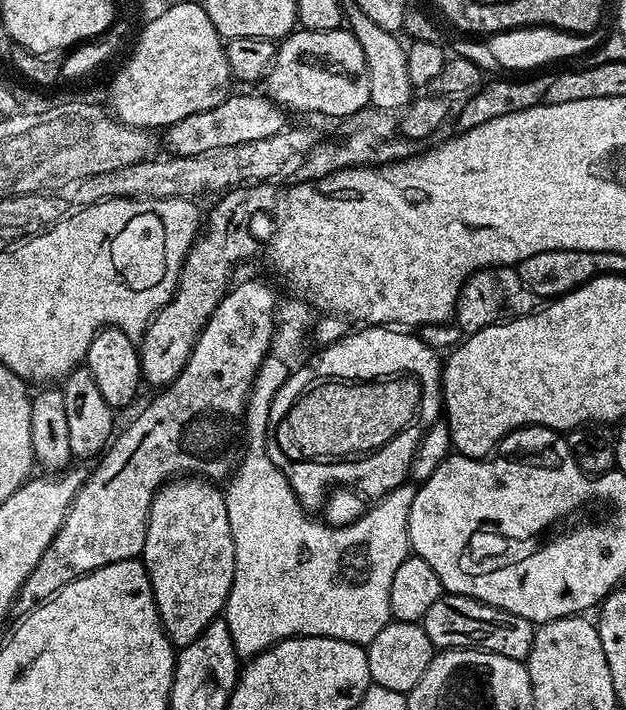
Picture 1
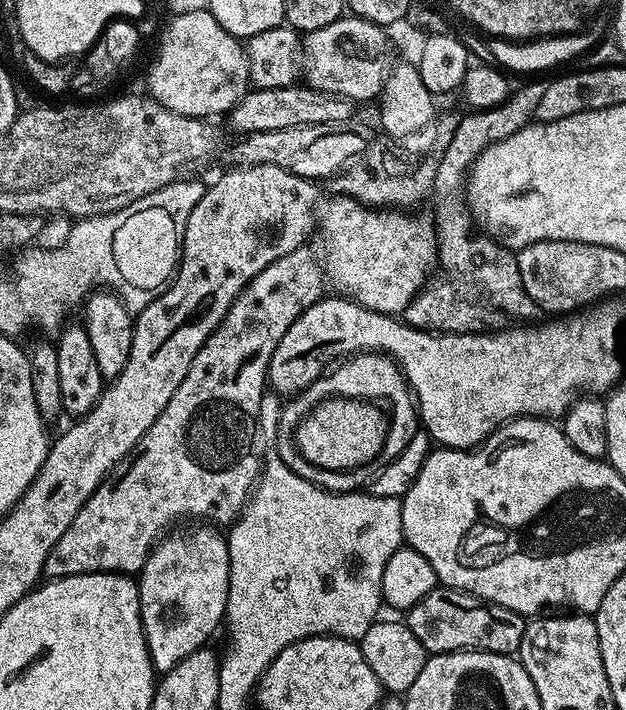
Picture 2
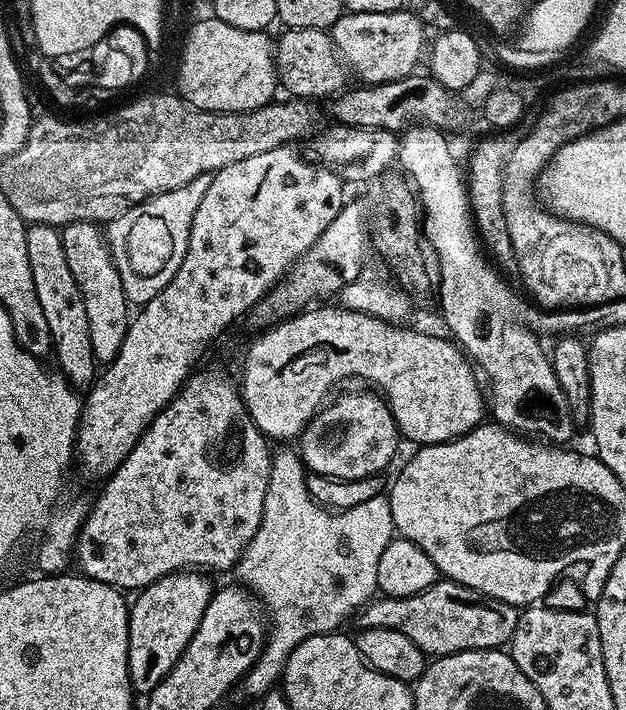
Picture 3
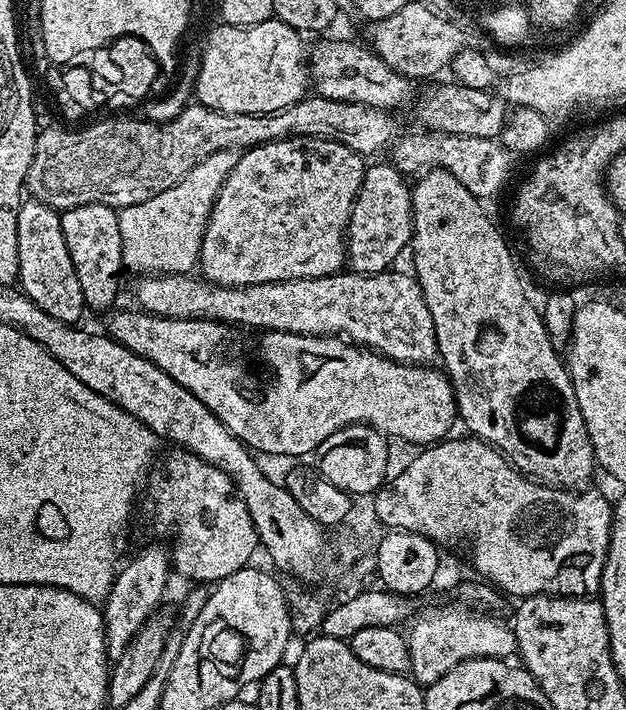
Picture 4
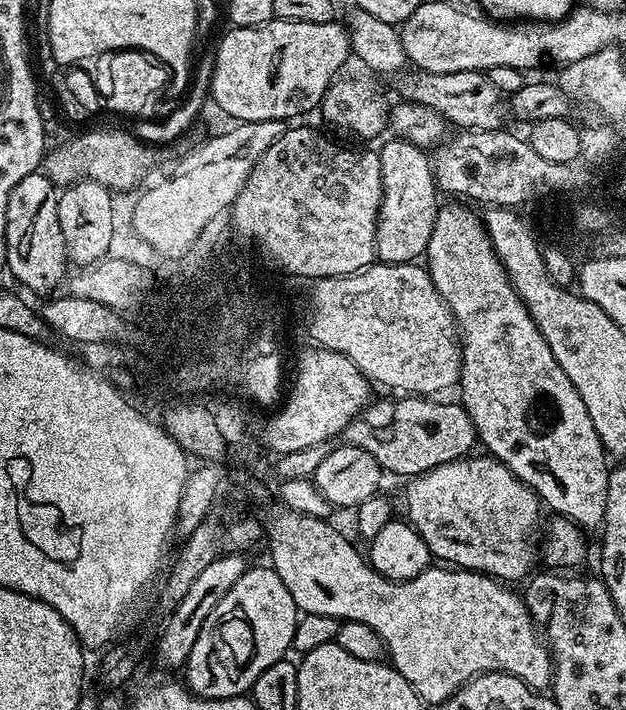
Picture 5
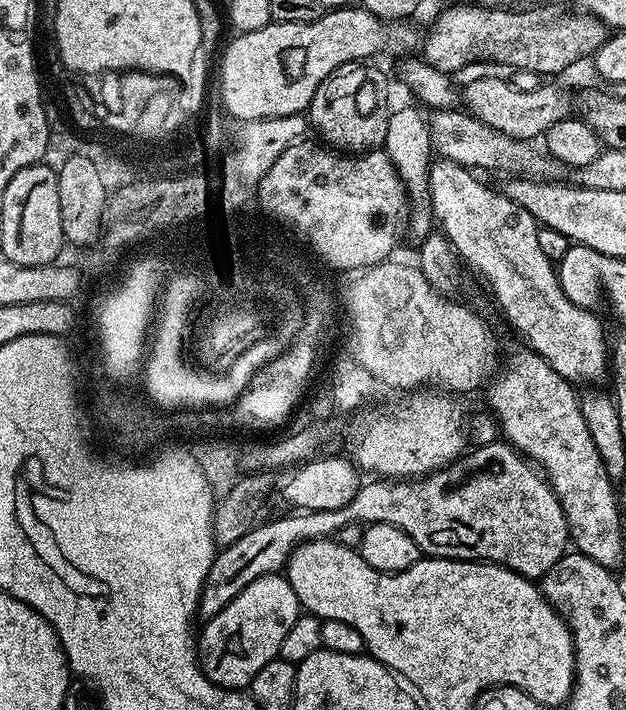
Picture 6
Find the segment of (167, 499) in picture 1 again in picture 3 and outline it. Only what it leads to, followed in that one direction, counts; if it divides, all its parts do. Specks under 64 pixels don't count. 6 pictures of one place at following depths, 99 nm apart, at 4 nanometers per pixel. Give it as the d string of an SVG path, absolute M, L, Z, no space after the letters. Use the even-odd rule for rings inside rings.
M181 570L155 580L139 589L140 596L131 601L128 610L128 669L133 693L147 694L170 674L178 658L186 650L206 606L212 601L214 585L200 570Z

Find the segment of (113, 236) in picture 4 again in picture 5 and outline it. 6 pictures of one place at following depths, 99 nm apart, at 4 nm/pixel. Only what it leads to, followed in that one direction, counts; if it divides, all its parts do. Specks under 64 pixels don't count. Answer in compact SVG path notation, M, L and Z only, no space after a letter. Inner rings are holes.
M81 180L78 184L67 185L59 193L58 226L62 226L62 238L66 242L68 259L73 265L83 266L98 263L111 253L112 235L116 232L116 212L112 209L113 193L93 180Z

